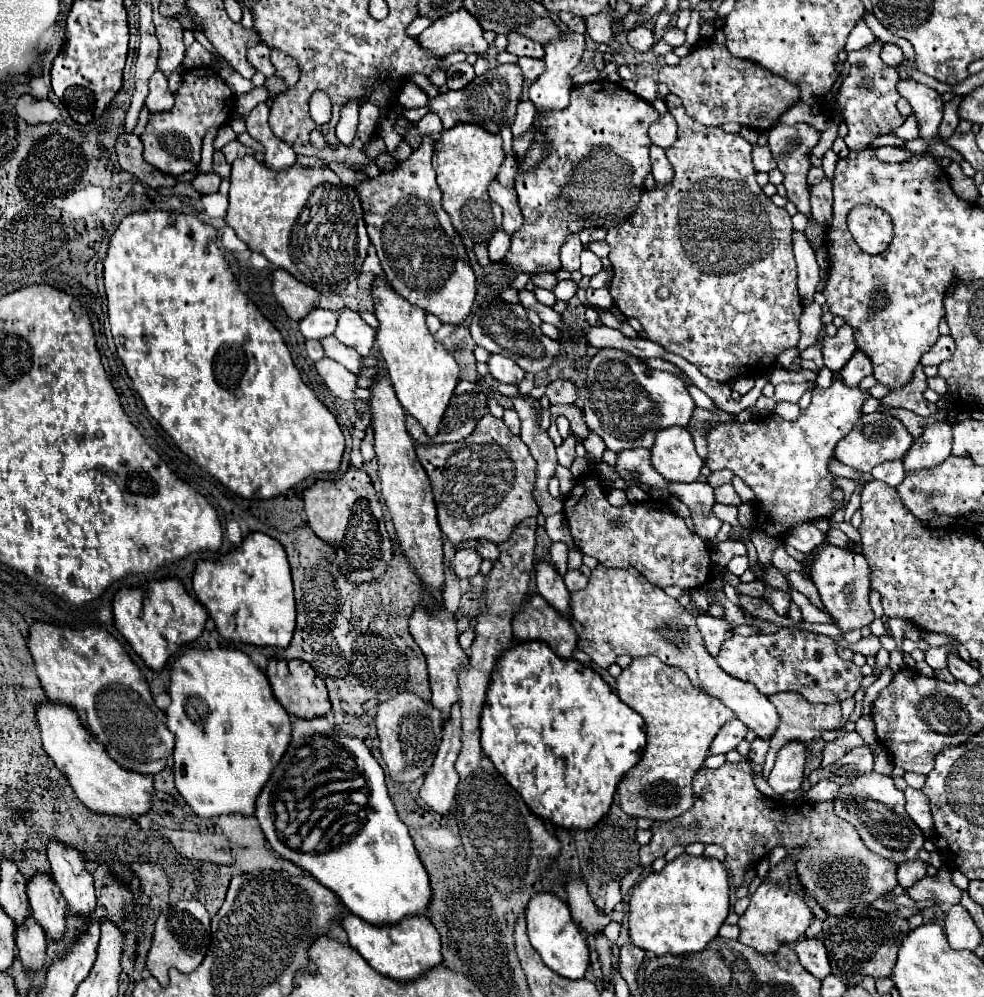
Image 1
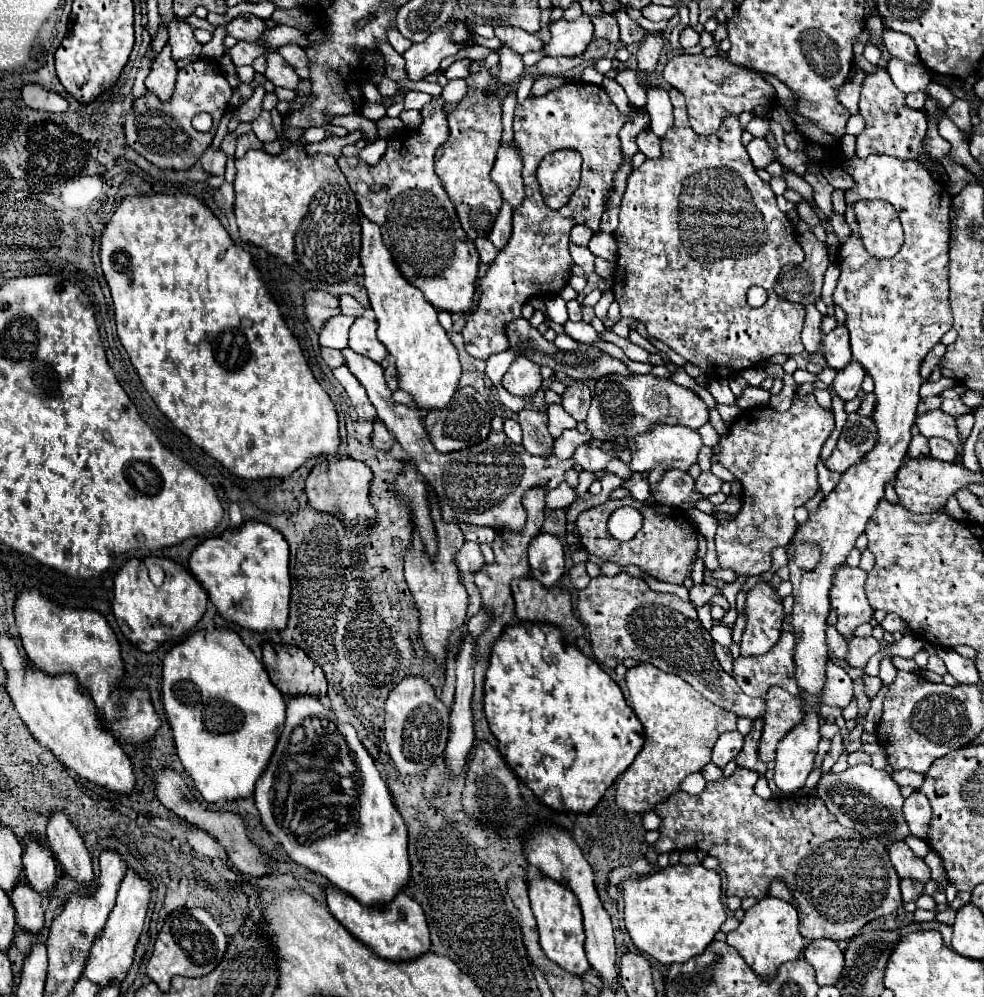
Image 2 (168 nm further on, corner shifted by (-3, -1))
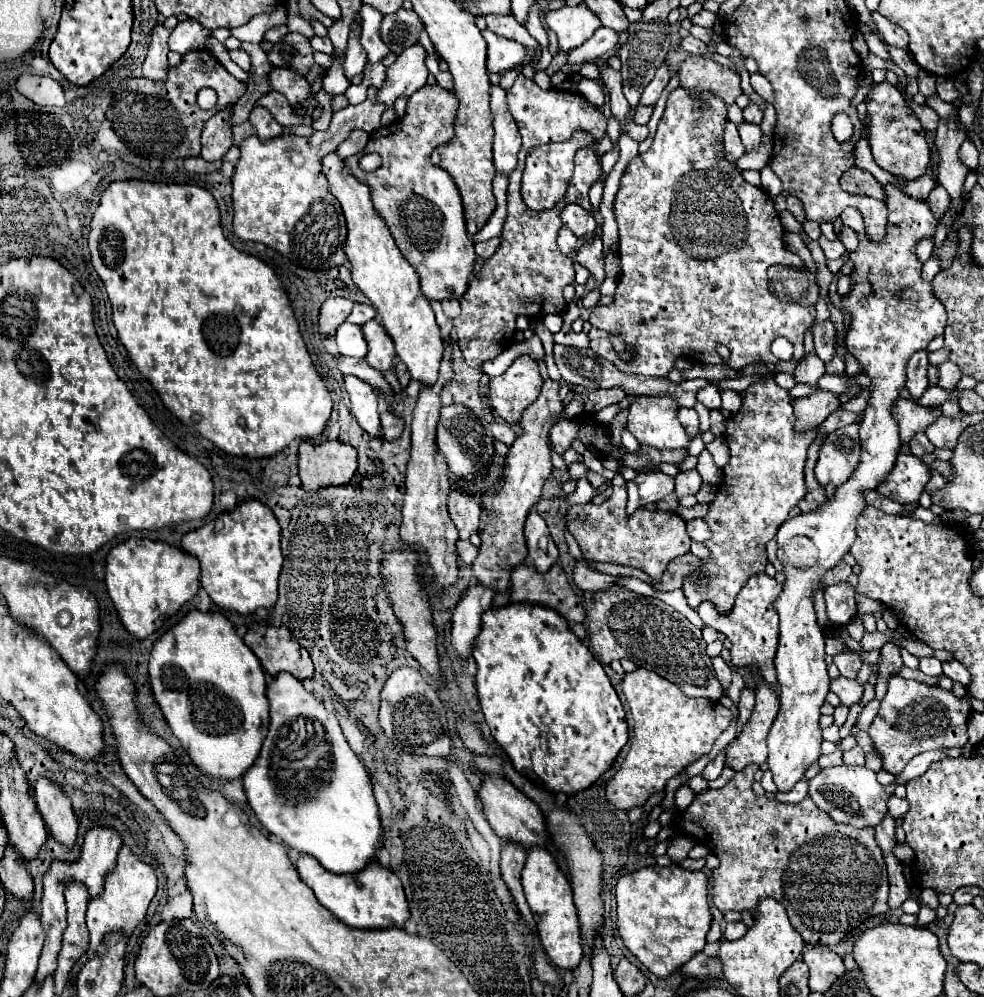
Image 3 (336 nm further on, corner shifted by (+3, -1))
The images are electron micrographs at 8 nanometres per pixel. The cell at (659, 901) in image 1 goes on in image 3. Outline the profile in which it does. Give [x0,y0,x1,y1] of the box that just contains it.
[616,863,712,977]

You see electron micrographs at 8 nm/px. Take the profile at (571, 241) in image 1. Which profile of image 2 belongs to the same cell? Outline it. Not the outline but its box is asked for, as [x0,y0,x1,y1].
[570,225,594,245]

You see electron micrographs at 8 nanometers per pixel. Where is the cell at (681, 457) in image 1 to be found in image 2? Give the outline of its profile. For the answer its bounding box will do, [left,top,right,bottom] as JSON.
[574,425,702,497]

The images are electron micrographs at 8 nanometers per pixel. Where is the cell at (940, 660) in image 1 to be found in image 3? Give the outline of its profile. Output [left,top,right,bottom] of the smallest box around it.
[920,657,942,677]

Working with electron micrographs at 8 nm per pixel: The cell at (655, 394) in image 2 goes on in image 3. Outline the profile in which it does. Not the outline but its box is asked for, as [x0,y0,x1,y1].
[678,407,698,439]

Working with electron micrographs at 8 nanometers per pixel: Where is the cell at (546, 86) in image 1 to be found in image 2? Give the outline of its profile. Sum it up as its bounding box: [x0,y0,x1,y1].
[542,15,592,57]

